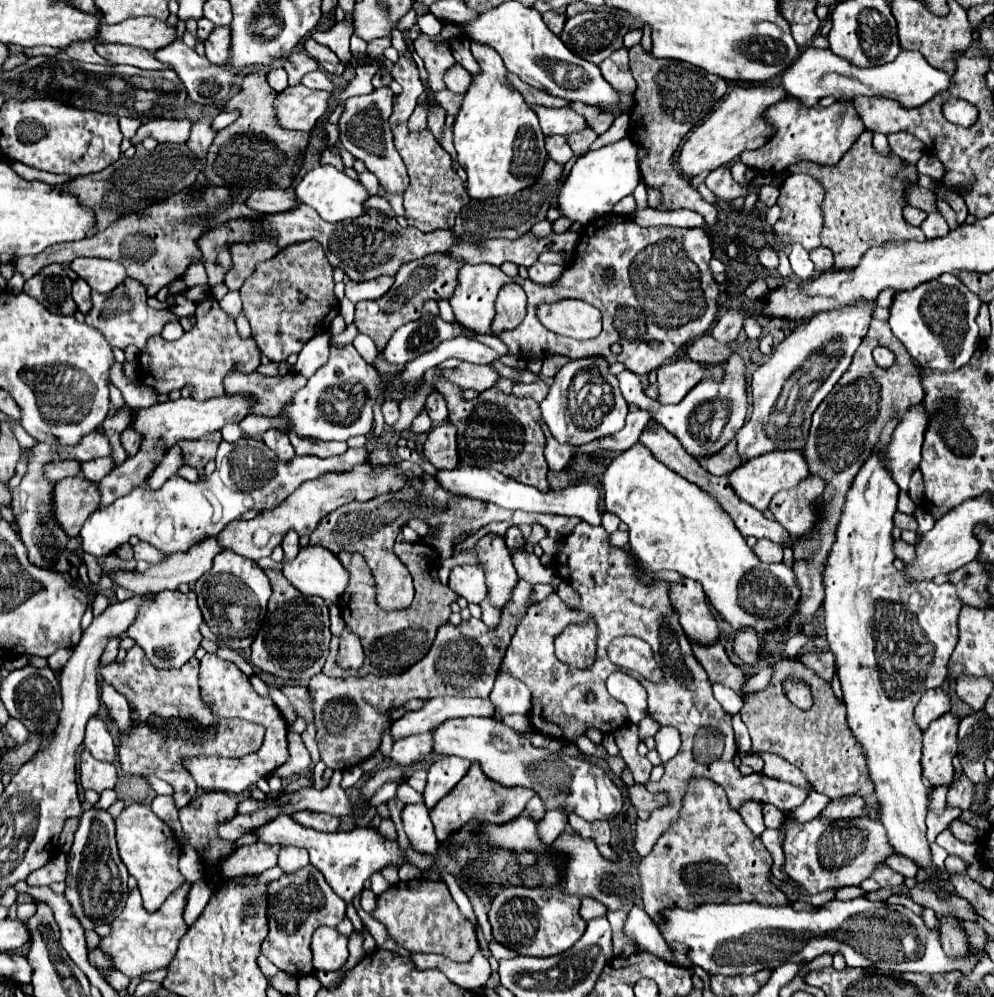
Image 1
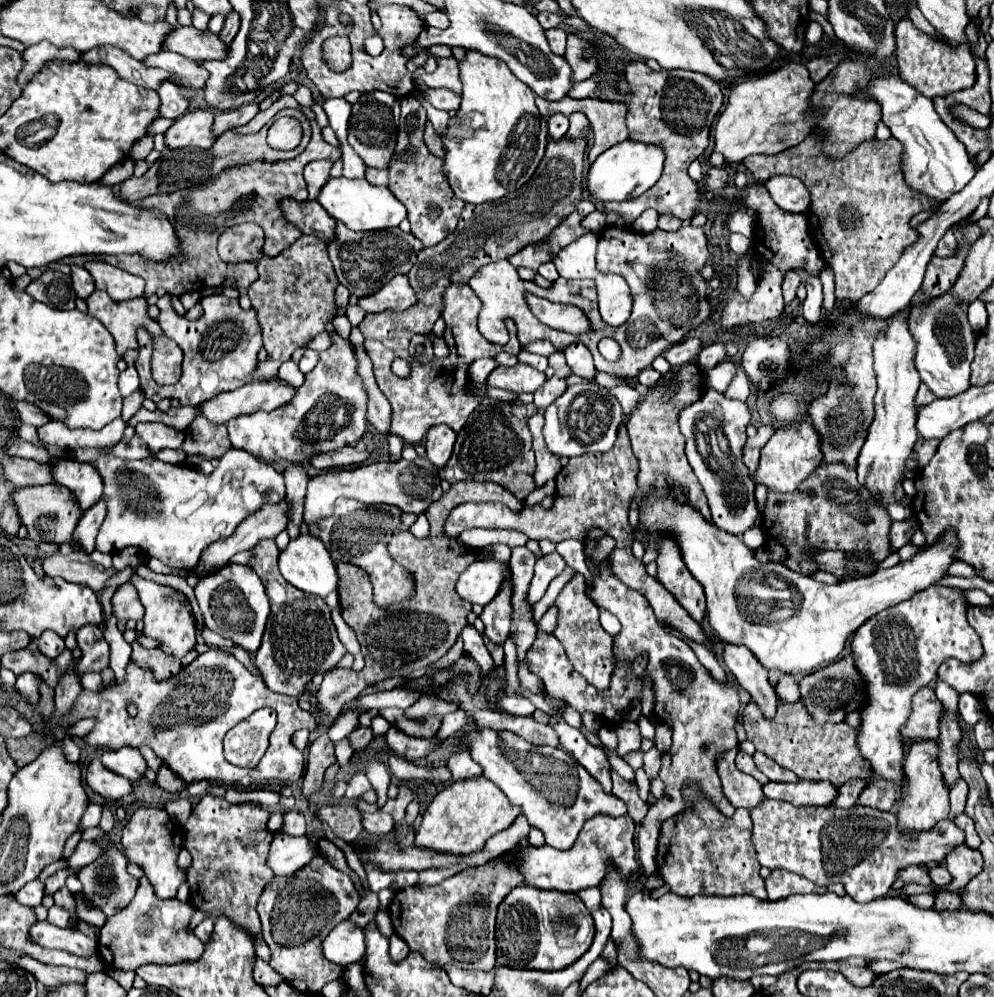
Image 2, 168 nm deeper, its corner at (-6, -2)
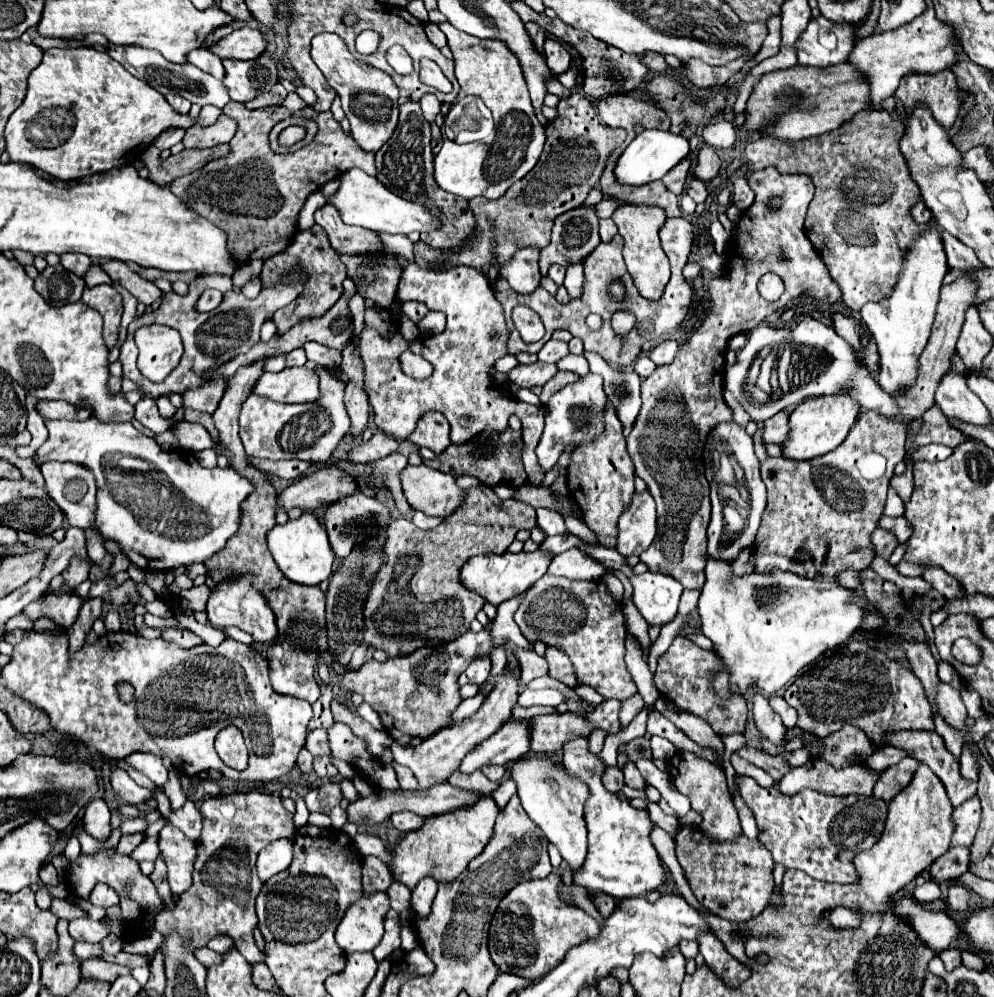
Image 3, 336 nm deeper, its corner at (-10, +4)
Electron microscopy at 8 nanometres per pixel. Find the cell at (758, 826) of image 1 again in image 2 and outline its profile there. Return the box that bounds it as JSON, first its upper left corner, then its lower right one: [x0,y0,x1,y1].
[718,749,764,811]

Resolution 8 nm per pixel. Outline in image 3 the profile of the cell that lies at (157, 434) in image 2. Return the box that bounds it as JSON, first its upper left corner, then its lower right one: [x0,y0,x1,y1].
[174,421,216,453]

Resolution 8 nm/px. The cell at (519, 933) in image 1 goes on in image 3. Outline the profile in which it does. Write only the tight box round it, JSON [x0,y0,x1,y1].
[488,873,598,981]

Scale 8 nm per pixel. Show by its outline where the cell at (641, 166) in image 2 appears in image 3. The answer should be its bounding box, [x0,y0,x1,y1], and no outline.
[614,129,690,185]

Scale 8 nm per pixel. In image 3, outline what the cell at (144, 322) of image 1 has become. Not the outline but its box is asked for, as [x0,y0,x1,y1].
[82,285,122,347]

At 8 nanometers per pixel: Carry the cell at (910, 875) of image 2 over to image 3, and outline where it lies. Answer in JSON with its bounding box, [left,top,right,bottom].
[930,847,970,881]

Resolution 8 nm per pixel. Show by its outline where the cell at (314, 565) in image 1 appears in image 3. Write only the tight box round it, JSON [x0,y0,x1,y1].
[266,511,334,585]

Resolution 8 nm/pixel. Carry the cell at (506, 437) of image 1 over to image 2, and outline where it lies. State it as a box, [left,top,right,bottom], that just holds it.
[440,397,538,499]

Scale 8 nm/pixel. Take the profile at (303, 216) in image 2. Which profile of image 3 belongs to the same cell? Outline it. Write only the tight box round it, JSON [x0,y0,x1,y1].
[316,203,380,255]

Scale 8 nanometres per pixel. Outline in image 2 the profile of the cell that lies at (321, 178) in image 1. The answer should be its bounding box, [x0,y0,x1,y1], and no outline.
[316,177,406,231]

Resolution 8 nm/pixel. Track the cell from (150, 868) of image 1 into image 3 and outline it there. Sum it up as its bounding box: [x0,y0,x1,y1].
[160,825,196,895]

